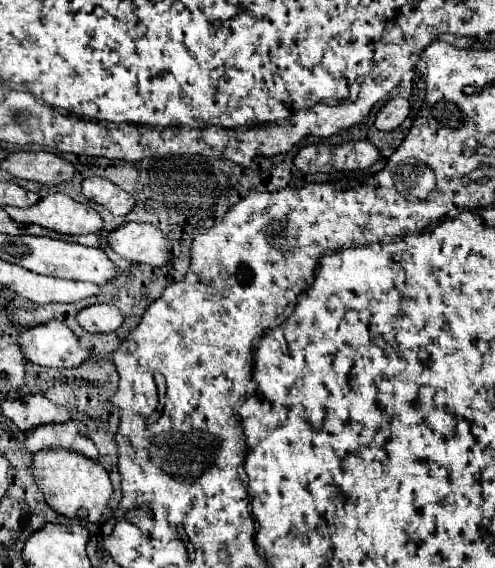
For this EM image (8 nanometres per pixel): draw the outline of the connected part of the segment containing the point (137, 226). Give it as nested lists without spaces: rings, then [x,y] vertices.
[[[124,223],[108,233],[108,245],[126,261],[164,267],[170,261],[168,241],[150,223]]]

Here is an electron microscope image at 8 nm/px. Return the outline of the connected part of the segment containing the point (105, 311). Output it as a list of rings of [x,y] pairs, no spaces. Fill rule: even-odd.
[[[96,303],[96,305],[84,307],[76,315],[76,321],[82,329],[86,329],[90,333],[112,333],[122,325],[124,315],[114,305]]]

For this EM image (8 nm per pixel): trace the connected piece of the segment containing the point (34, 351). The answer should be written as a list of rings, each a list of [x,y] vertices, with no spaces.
[[[60,321],[24,329],[18,347],[26,361],[40,367],[78,367],[90,357],[90,351],[84,349],[76,335]]]

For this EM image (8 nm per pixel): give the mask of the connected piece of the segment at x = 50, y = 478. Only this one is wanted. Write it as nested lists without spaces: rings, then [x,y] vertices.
[[[42,449],[34,453],[32,477],[40,491],[46,497],[46,503],[64,517],[82,517],[86,511],[86,519],[98,523],[102,519],[102,511],[112,497],[112,483],[102,465],[94,459],[78,455],[78,451],[68,449]]]

